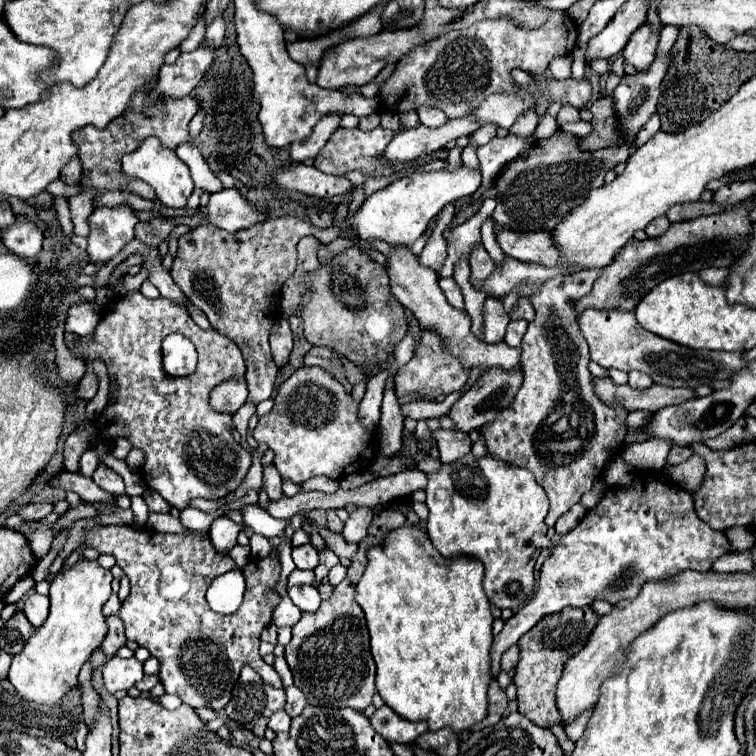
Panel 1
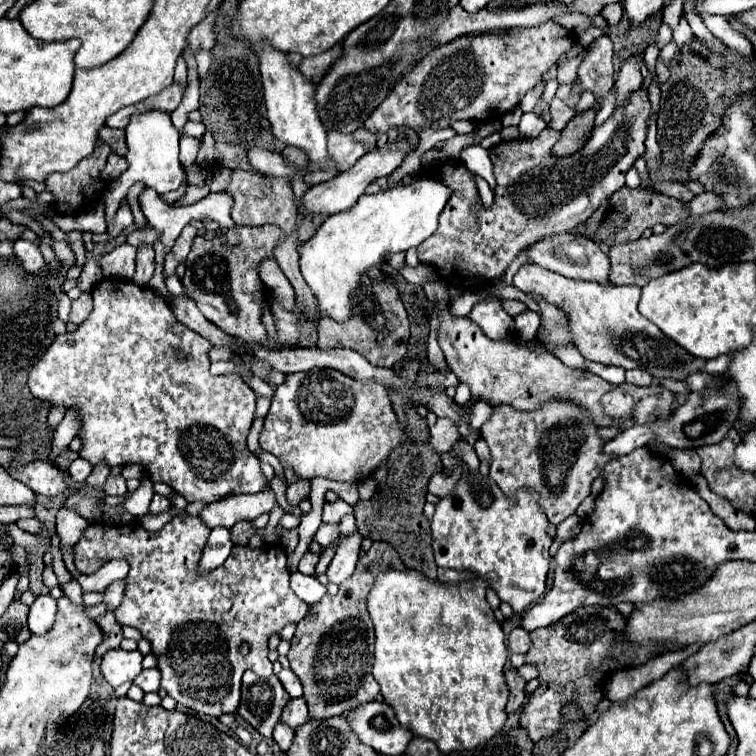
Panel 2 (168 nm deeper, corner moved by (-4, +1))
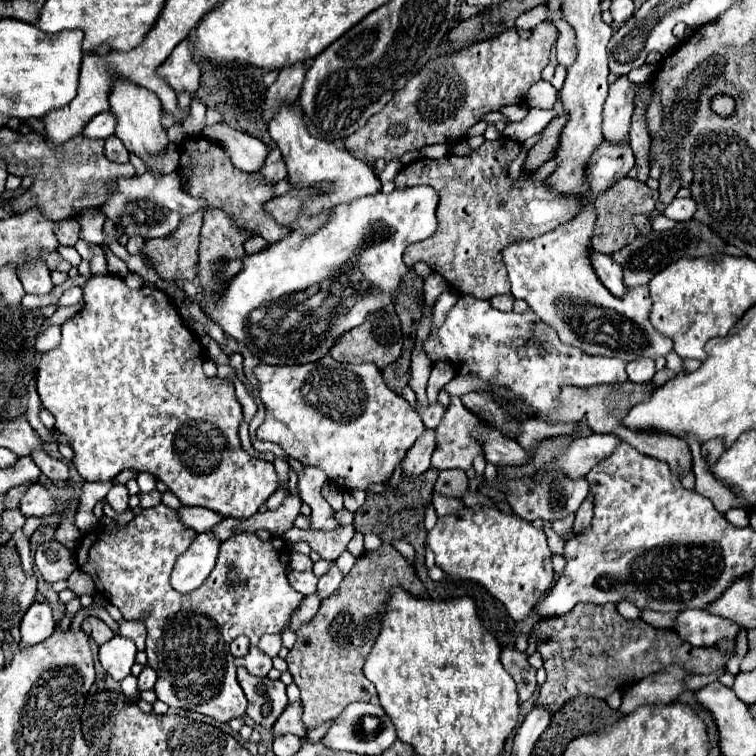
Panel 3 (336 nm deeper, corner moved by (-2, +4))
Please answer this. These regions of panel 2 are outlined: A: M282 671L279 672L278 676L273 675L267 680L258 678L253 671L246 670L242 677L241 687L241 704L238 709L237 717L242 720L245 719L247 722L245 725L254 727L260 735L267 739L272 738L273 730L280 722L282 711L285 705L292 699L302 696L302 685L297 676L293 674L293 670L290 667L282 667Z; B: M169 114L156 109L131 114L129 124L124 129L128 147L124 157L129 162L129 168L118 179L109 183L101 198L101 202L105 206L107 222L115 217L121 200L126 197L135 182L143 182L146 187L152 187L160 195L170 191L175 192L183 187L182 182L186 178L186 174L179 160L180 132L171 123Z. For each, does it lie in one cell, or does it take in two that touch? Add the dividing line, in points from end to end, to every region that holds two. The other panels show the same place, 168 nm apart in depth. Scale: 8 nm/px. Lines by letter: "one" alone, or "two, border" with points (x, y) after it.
A: two, border (278, 675), (280, 683), (291, 698)
B: one

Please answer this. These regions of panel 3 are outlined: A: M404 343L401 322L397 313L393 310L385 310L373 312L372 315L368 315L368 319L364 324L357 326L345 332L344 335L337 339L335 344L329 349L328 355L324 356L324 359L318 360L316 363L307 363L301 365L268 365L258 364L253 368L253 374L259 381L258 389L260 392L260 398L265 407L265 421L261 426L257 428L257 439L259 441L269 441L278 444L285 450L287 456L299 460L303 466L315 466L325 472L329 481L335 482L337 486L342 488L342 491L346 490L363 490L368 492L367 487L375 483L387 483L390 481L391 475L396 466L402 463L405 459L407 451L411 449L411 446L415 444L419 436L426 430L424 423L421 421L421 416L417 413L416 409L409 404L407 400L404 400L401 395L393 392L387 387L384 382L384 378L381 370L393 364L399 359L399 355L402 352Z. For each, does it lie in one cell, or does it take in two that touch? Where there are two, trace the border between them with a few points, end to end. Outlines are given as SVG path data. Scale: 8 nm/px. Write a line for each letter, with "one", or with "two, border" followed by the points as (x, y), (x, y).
A: two, border (328, 355), (330, 354), (338, 361), (343, 362), (373, 363), (380, 370)

